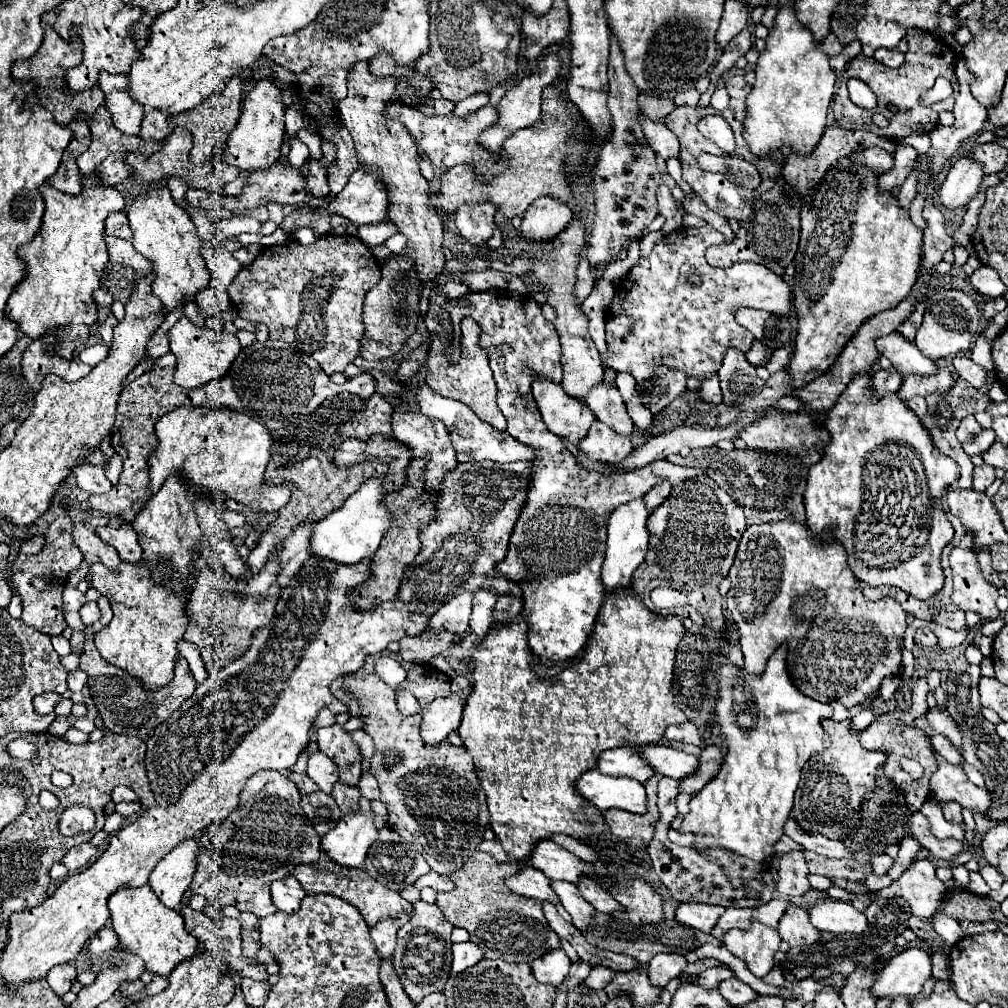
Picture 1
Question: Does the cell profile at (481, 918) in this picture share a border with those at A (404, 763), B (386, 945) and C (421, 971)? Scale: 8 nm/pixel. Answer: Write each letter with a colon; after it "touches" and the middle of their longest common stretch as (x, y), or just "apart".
A: touches (464, 862)
B: apart
C: touches (443, 914)

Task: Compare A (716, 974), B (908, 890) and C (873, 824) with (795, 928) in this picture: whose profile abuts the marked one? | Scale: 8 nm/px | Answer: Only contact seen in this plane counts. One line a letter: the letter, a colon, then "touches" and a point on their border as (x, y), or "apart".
A: apart
B: apart
C: apart

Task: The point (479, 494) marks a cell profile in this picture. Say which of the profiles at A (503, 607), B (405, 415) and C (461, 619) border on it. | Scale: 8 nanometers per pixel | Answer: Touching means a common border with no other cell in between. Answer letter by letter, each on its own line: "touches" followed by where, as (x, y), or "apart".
A: touches (511, 594)
B: touches (446, 474)
C: touches (456, 594)

